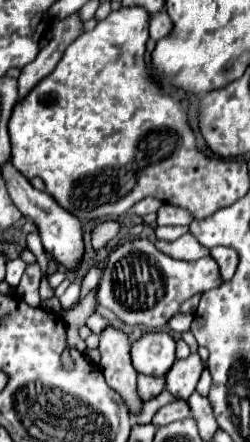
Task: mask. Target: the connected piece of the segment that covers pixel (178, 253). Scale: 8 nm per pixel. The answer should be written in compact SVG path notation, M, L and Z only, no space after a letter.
M190 233L182 235L176 241L156 241L156 247L164 255L172 255L178 261L196 261L196 259L202 259L202 257L210 255L210 249L200 245L196 241L196 237L190 235Z

